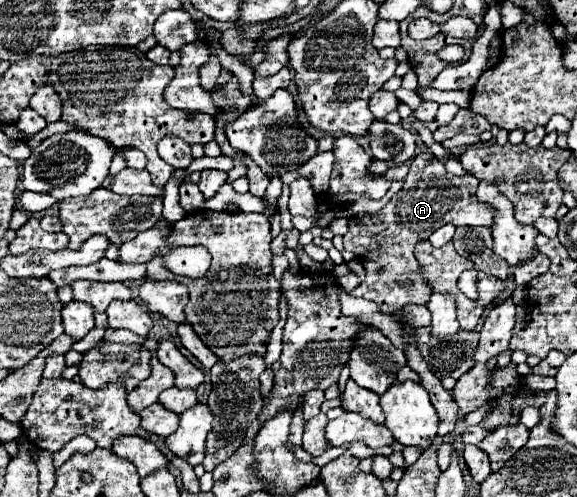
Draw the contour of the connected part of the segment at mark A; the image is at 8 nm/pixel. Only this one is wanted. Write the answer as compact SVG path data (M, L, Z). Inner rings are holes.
M432 153L416 155L410 161L410 173L404 179L404 187L392 197L392 201L382 211L364 217L358 225L350 221L350 229L344 235L344 249L354 251L366 269L364 281L352 291L352 295L374 301L382 313L396 315L400 321L404 321L400 317L400 309L404 305L426 305L430 299L430 289L422 281L422 275L418 275L414 245L422 239L428 239L430 233L444 223L490 227L494 223L496 211L494 207L476 199L478 183L480 181L470 173L462 177L448 173ZM380 241L382 247L378 247Z

